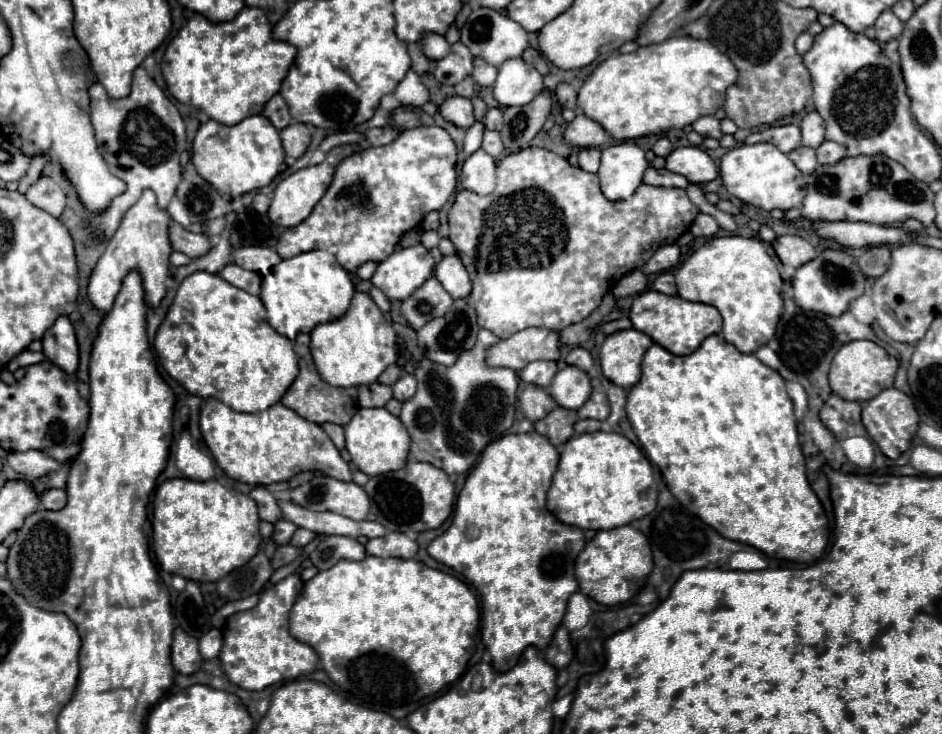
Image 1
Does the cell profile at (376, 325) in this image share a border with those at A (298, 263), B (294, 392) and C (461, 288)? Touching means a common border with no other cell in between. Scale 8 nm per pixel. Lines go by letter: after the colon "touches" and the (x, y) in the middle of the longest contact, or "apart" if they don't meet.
A: touches (337, 317)
B: touches (318, 370)
C: apart

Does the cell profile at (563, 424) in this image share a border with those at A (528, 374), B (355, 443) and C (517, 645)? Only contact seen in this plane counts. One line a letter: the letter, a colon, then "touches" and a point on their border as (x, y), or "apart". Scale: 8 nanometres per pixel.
A: apart
B: apart
C: touches (547, 438)

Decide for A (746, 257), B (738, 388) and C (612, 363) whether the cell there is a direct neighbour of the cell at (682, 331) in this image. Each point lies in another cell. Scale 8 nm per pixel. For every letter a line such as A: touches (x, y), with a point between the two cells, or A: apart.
A: touches (705, 303)
B: touches (686, 354)
C: touches (644, 333)

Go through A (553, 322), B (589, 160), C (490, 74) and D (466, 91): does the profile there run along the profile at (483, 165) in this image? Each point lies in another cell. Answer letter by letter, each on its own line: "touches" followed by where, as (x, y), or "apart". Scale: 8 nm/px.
A: touches (494, 186)
B: apart
C: apart
D: apart

